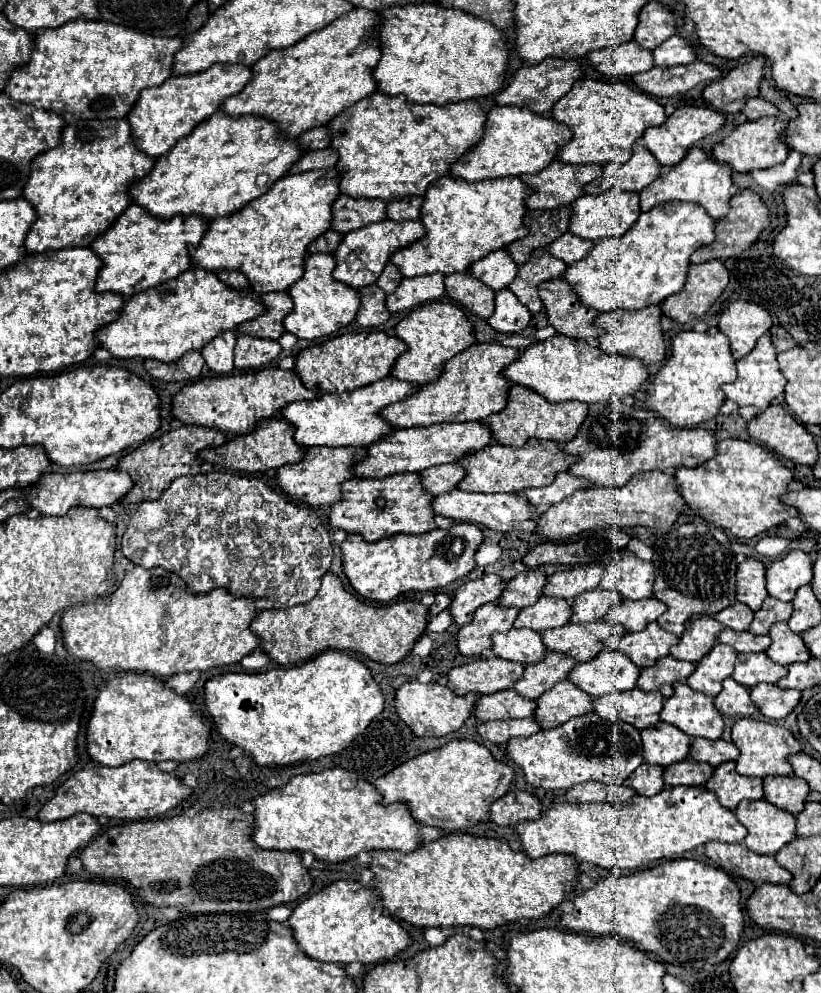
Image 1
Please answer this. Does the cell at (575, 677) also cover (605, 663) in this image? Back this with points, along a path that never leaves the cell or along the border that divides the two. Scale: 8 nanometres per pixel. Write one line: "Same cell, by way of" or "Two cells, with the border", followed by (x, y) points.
Same cell, by way of (596, 678)

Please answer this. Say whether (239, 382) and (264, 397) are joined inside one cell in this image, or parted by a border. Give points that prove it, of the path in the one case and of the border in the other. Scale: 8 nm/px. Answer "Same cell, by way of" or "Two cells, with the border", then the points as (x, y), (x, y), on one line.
Same cell, by way of (247, 390), (251, 398)

